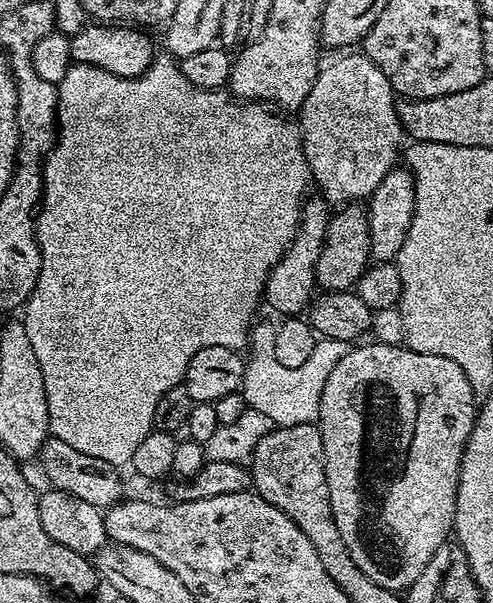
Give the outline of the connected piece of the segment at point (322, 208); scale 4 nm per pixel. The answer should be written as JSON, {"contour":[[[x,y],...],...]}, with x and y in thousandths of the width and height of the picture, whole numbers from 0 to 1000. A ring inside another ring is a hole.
{"contour":[[[627,328],[615,338],[600,393],[584,408],[584,415],[576,418],[574,426],[544,448],[544,463],[535,468],[533,501],[546,502],[568,521],[568,526],[606,524],[631,504],[637,484],[643,481],[641,434],[645,420],[653,420],[653,406],[669,362],[669,343],[655,328],[639,328]]]}

